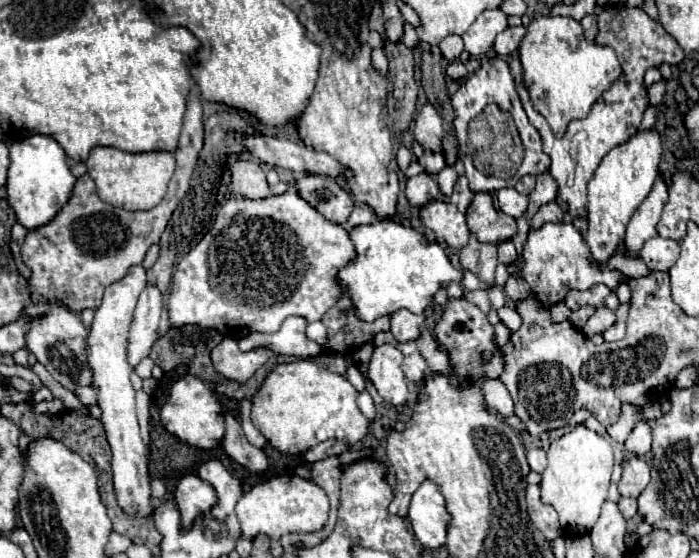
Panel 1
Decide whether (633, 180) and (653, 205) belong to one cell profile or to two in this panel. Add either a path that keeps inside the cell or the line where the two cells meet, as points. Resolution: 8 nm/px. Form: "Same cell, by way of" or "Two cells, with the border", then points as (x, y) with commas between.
Two cells, with the border (624, 244), (631, 217), (647, 198), (659, 176)

